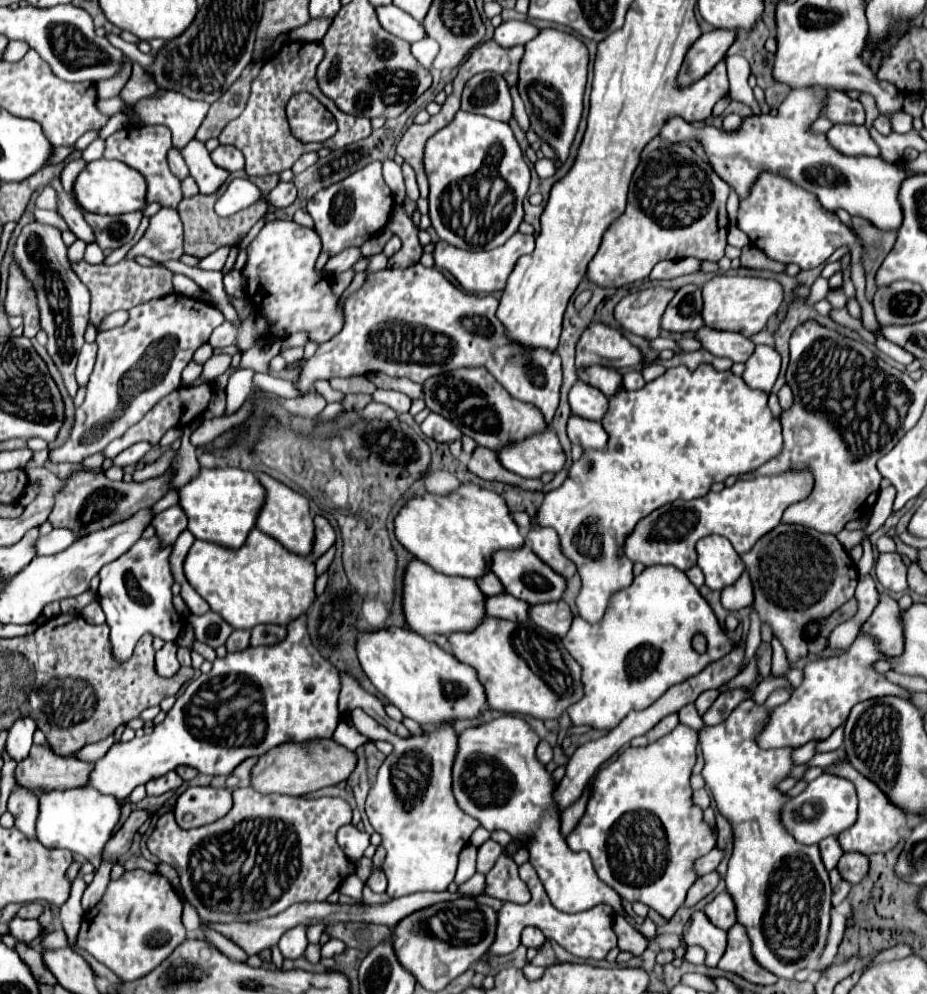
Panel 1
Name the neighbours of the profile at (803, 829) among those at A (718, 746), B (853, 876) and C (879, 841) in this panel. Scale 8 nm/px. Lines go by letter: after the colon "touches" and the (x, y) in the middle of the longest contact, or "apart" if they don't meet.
A: touches (789, 830)
B: apart
C: touches (856, 794)

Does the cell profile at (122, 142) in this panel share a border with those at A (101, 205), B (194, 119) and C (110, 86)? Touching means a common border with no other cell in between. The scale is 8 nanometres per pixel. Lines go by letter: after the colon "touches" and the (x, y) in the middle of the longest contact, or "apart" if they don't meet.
A: touches (136, 170)
B: touches (159, 124)
C: apart

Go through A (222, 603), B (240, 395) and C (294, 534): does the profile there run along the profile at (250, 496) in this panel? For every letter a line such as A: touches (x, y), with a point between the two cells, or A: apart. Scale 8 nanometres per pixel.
A: touches (226, 547)
B: apart
C: touches (265, 496)

